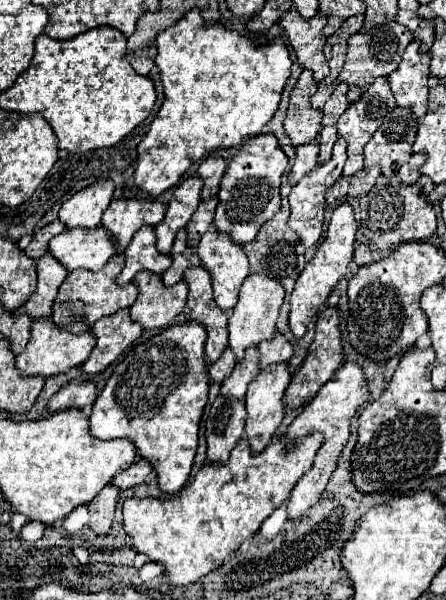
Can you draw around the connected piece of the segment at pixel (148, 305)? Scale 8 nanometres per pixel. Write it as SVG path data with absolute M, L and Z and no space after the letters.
M139 272L135 276L139 296L131 310L131 320L139 322L145 330L165 328L175 316L179 316L187 302L187 284L181 280L175 286L163 286L159 274Z

